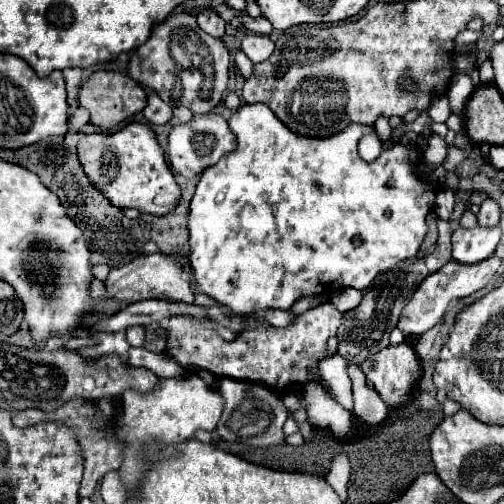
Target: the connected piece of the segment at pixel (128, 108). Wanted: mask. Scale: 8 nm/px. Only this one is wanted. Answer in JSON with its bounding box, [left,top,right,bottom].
[79,70,147,130]

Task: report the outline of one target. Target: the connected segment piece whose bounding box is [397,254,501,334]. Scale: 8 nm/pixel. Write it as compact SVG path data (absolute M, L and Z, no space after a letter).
M495 254L491 258L477 262L477 264L459 264L457 260L449 260L441 270L437 270L435 274L427 276L421 282L421 286L417 288L417 292L413 294L409 304L403 308L397 328L403 334L423 334L429 328L437 326L443 320L443 314L445 314L451 300L465 298L465 296L473 294L475 290L481 290L483 286L487 286L487 282L493 278L493 274L499 270L499 266L501 266L501 258Z

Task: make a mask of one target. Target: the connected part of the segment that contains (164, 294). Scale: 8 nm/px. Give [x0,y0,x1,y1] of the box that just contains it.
[105,254,194,304]

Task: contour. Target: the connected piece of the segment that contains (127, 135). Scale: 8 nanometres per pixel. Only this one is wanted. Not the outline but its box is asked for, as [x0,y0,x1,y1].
[77,122,181,216]

